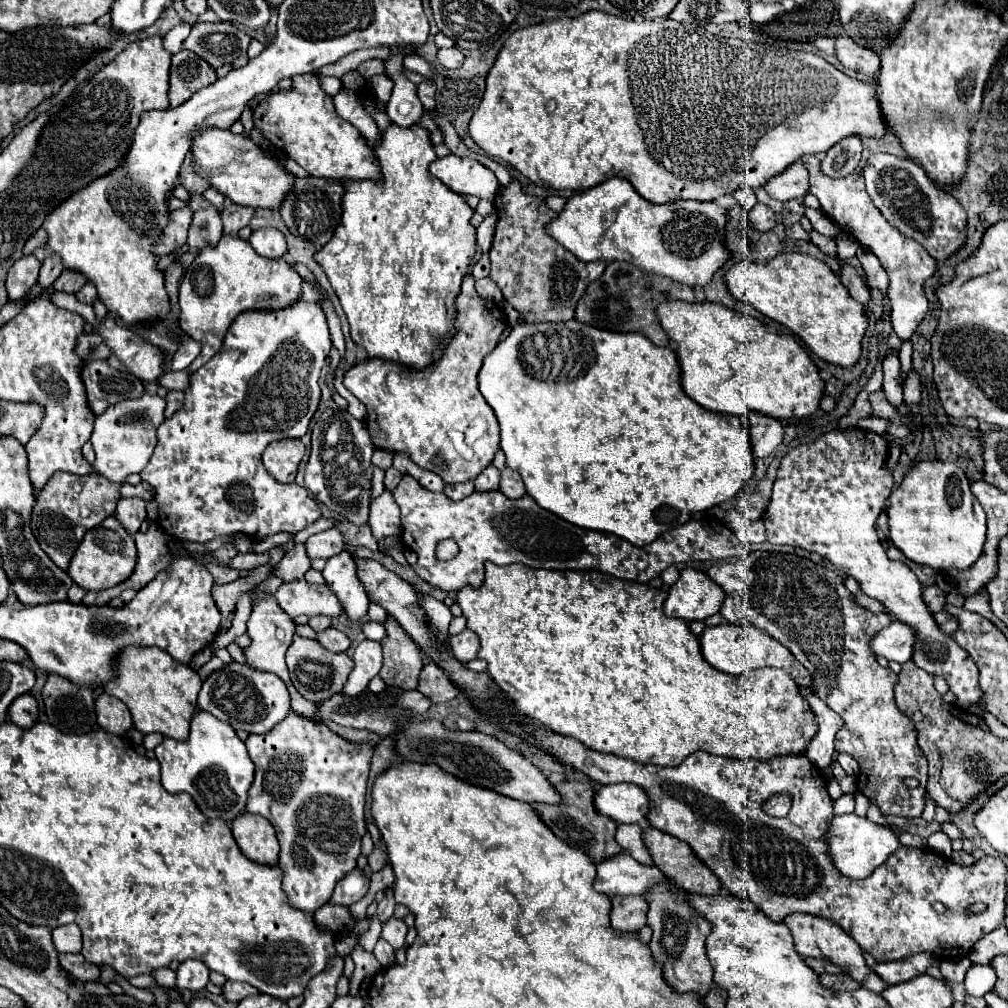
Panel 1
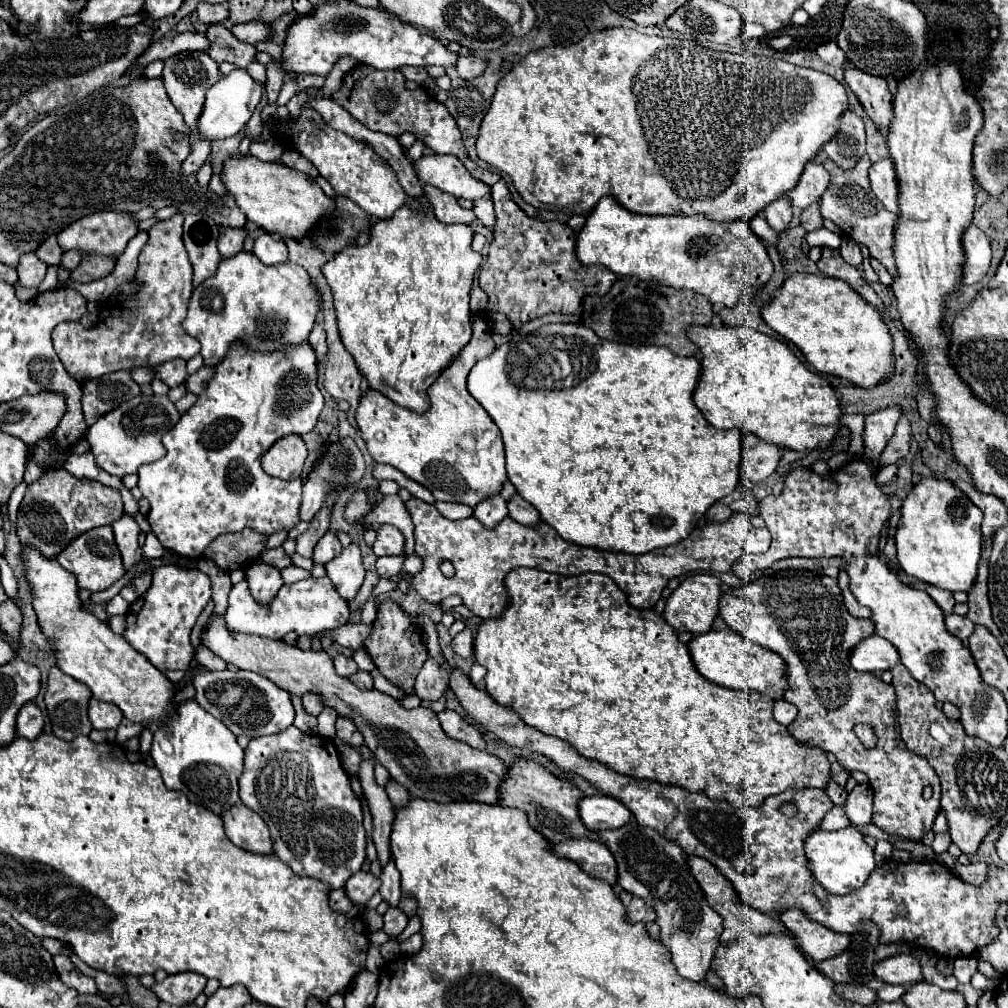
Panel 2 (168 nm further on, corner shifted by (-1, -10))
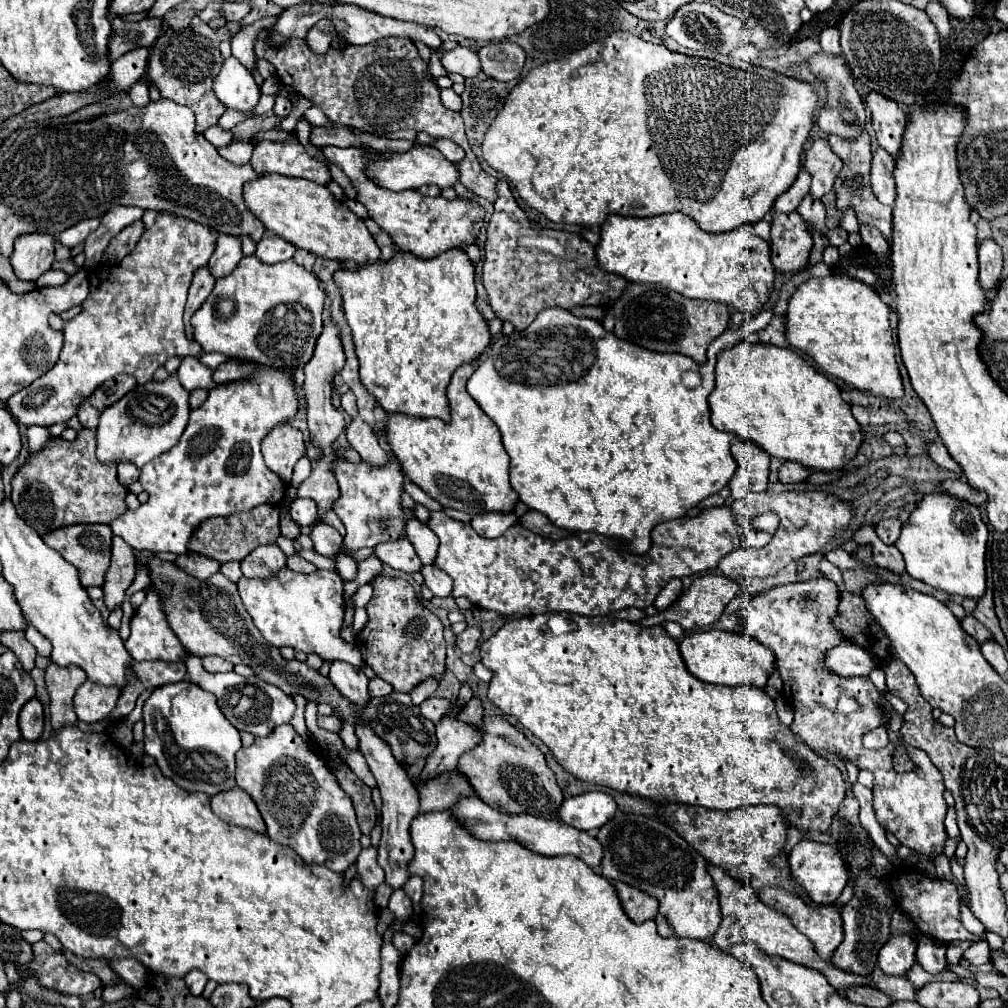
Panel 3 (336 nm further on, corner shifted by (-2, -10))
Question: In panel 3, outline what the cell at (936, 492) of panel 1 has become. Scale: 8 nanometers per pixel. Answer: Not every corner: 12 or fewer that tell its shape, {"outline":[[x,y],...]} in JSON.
{"outline":[[924,495],[896,547],[906,573],[950,595],[986,591],[978,507]]}

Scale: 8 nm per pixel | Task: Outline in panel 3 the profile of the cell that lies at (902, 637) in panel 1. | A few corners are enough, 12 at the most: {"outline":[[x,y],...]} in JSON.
{"outline":[[844,641],[826,653],[826,667],[842,677],[880,667],[860,645]]}

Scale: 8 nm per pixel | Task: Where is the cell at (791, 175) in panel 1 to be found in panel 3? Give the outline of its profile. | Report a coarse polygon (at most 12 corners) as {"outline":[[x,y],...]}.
{"outline":[[826,141],[804,153],[812,197],[832,189],[842,161]]}

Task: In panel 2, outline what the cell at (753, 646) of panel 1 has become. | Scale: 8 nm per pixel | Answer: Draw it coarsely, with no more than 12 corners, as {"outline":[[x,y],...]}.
{"outline":[[733,629],[687,643],[711,683],[787,691],[783,659]]}

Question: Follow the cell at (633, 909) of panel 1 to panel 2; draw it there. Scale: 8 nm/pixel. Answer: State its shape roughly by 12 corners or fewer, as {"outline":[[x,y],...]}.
{"outline":[[619,891],[631,923],[655,921],[655,909],[643,899]]}

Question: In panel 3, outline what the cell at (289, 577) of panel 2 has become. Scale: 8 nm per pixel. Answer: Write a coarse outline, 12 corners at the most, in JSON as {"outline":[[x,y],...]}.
{"outline":[[300,555],[288,557],[288,567],[298,573],[312,573],[316,567]]}

